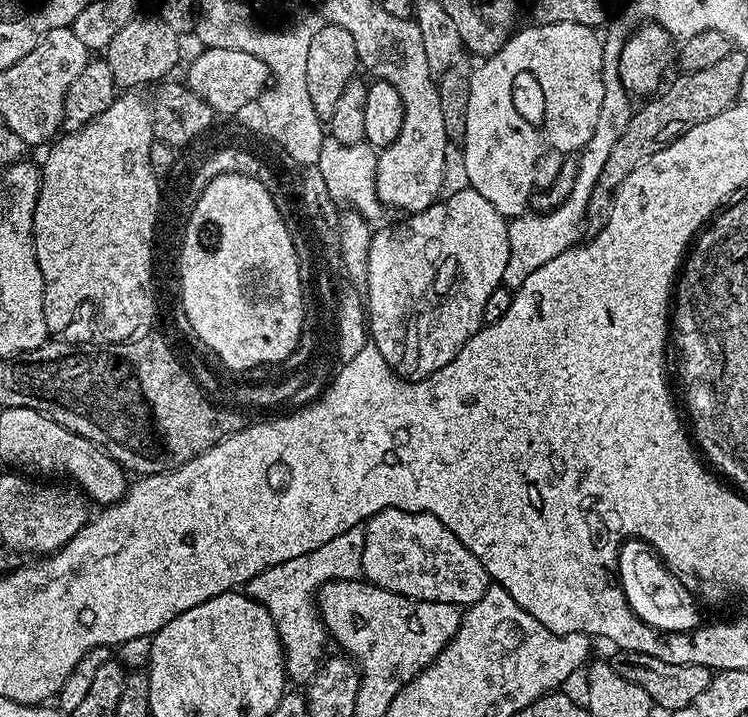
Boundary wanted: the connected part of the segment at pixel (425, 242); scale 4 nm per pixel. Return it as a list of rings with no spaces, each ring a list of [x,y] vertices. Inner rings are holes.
[[[467,188],[461,192],[451,193],[443,202],[431,204],[426,210],[411,213],[401,224],[392,224],[389,228],[376,228],[372,233],[372,241],[369,246],[369,262],[366,273],[366,321],[370,340],[376,344],[376,352],[379,359],[389,364],[392,371],[398,376],[403,376],[406,380],[424,380],[430,374],[442,370],[446,362],[458,354],[458,350],[465,342],[484,324],[483,311],[490,294],[504,283],[506,274],[506,262],[510,262],[510,238],[508,237],[508,220],[482,194],[478,194],[474,189]]]

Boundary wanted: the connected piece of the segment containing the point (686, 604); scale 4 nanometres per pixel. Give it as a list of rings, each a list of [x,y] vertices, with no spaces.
[[[630,538],[622,543],[617,576],[631,609],[651,628],[660,632],[689,632],[700,626],[702,617],[695,595],[664,567],[663,561],[644,540]]]

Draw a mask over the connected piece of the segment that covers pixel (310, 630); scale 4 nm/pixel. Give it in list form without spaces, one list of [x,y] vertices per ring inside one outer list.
[[[363,527],[346,530],[346,534],[338,534],[338,538],[330,538],[330,542],[322,542],[310,554],[302,554],[302,558],[290,558],[290,562],[282,562],[278,566],[270,566],[262,570],[246,585],[246,595],[256,600],[270,614],[274,626],[278,630],[280,645],[284,651],[284,670],[293,685],[307,686],[320,669],[325,659],[324,647],[330,644],[328,629],[320,617],[318,593],[323,584],[331,580],[361,579],[362,550],[364,549]]]

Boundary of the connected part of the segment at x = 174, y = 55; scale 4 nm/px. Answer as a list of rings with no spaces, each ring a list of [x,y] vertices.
[[[137,15],[136,19],[126,22],[114,38],[110,38],[110,46],[106,49],[106,59],[110,66],[110,74],[114,74],[117,89],[136,90],[139,84],[152,84],[155,80],[163,81],[167,72],[176,68],[180,60],[181,37],[177,36],[166,22],[162,22],[159,15]]]

